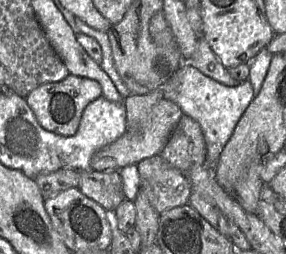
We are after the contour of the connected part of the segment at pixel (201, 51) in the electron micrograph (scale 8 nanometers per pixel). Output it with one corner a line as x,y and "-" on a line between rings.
202,36
199,37
196,50
188,63
222,85
235,87
240,84
230,76
228,69
223,66

